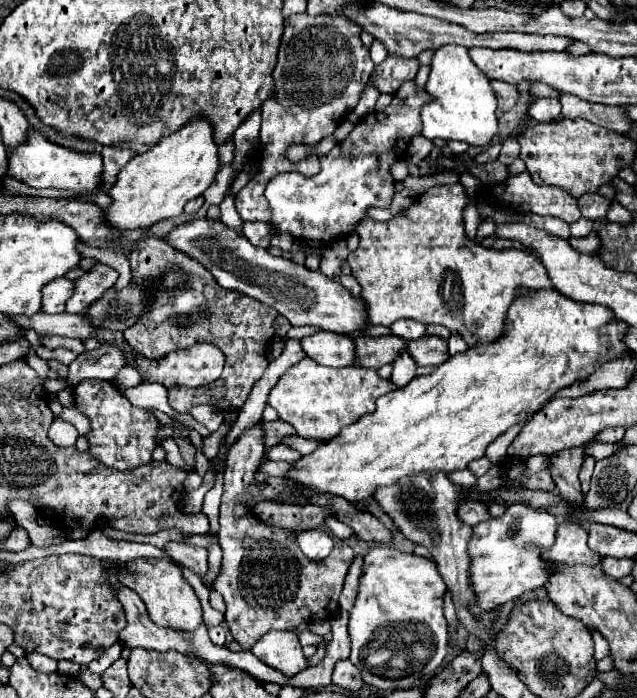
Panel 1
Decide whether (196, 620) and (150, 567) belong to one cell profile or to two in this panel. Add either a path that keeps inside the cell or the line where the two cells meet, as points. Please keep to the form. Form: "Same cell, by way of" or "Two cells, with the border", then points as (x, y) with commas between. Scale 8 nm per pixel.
Same cell, by way of (196, 619), (153, 574)

